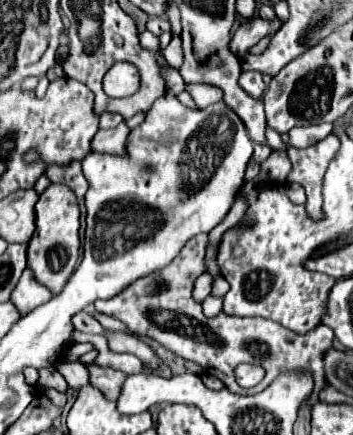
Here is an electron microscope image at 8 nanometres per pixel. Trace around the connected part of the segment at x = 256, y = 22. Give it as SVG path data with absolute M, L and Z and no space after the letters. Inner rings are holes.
M254 16L250 18L248 22L242 22L240 28L234 32L228 48L232 50L232 54L236 54L238 58L244 56L256 42L260 42L264 36L268 34L274 34L280 26L280 20L274 18L274 22L268 22L268 20L262 20L260 16Z

